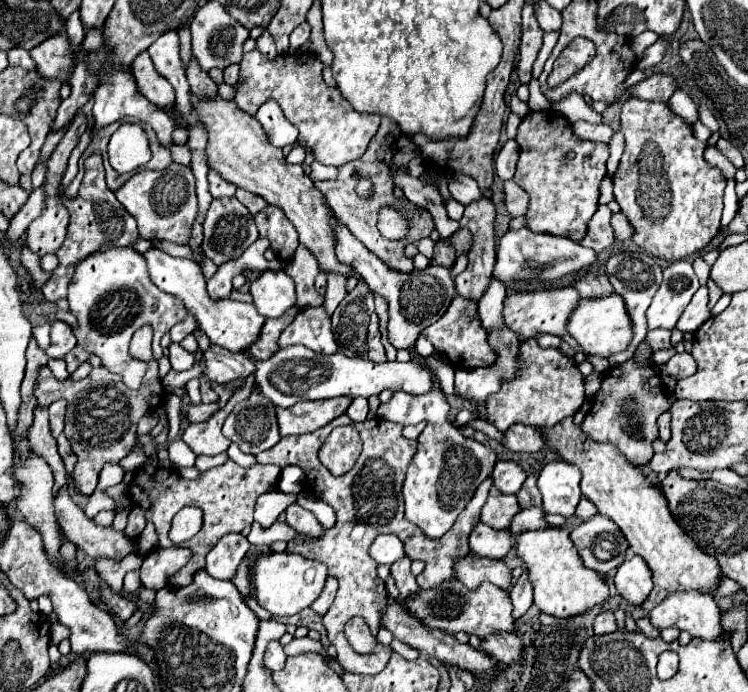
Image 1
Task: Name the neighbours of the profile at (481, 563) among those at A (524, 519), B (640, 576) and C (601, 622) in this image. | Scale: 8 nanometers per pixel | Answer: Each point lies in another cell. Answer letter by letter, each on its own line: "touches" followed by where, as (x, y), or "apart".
A: apart
B: apart
C: apart

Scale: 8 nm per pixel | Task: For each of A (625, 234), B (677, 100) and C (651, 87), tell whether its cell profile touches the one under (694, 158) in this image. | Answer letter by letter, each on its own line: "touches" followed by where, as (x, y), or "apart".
A: touches (629, 222)
B: touches (677, 115)
C: touches (648, 100)

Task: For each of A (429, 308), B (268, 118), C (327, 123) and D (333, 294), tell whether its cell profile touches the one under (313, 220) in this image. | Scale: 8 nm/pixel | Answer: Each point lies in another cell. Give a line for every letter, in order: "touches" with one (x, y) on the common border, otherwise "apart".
A: touches (334, 247)
B: touches (266, 133)
C: touches (242, 109)
D: touches (339, 273)

